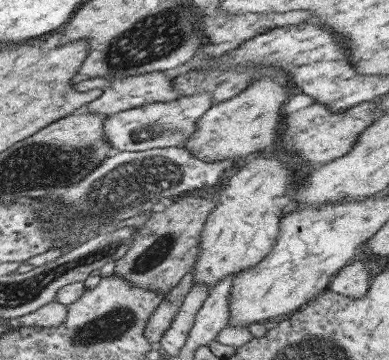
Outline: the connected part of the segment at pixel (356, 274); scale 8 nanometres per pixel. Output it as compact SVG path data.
M364 261L348 264L331 279L327 289L344 297L360 299L369 290L370 271Z

